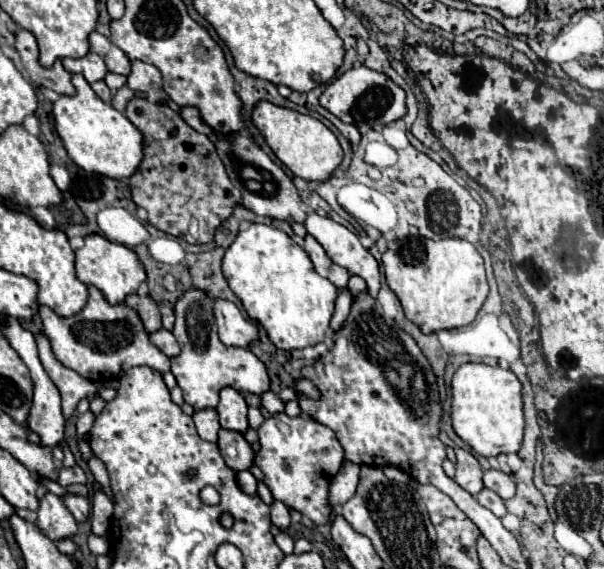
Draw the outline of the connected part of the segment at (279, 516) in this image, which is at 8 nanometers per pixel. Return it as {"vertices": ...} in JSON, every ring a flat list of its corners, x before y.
{"vertices":[[274,501,274,503,270,505,270,517,272,517,272,523,274,523,276,527,288,529,288,525,290,525,290,513,288,513,288,509,286,509,284,503]]}

